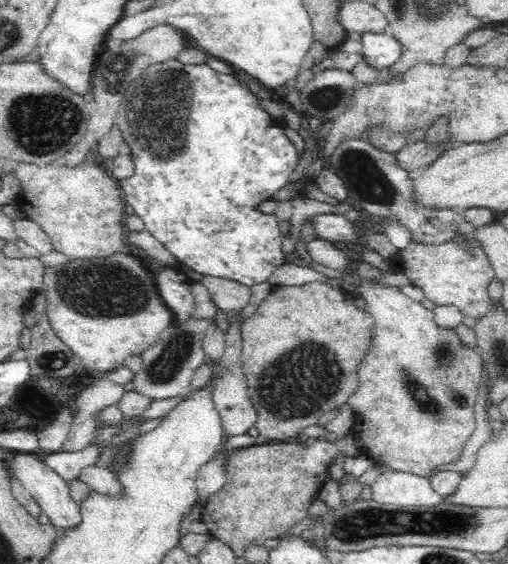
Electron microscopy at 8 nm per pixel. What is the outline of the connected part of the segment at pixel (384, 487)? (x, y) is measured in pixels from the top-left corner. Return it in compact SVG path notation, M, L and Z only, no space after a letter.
M405 470L381 473L369 487L372 499L399 506L431 506L443 498L429 478Z

